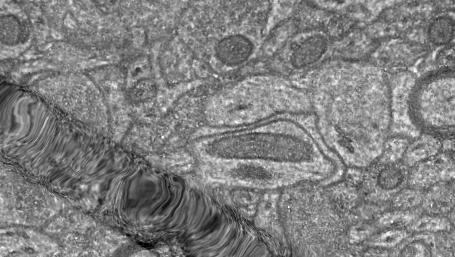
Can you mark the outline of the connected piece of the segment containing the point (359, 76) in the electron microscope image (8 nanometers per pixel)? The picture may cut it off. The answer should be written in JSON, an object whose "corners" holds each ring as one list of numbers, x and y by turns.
{"corners":[[330,57,317,67,310,91,317,127,326,145,334,150,347,167,366,169,376,163,384,151,391,124,390,89,387,73,369,59,346,60]]}

